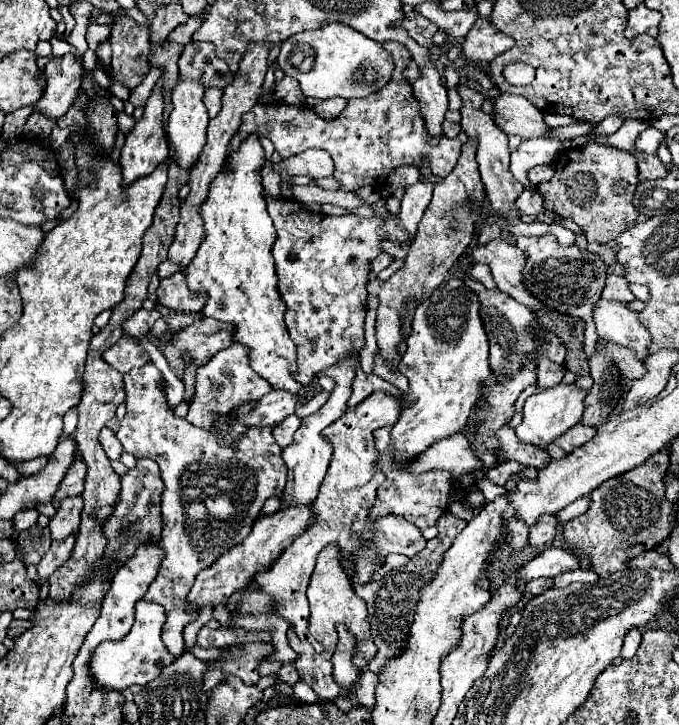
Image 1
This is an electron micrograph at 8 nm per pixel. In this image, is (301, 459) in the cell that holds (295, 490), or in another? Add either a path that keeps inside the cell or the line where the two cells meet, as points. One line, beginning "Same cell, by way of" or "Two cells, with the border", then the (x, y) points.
Same cell, by way of (299, 475)

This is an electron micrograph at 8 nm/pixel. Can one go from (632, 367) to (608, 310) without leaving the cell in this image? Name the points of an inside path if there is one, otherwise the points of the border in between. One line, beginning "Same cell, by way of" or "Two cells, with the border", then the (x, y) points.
Two cells, with the border (600, 338), (622, 347), (633, 349), (641, 360), (645, 360)

